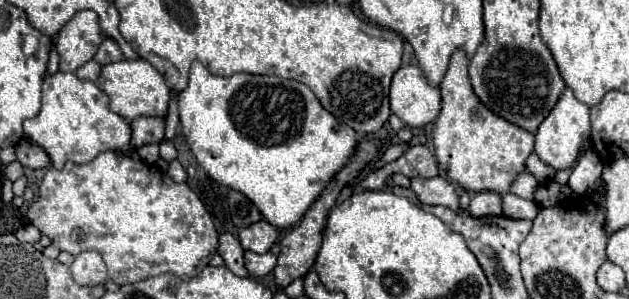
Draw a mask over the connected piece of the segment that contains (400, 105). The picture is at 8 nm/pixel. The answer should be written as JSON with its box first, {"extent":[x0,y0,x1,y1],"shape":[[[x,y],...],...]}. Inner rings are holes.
{"extent":[390,66,440,128],"shape":[[[402,66],[390,88],[390,108],[410,128],[426,126],[440,114],[440,90],[432,86],[420,66]]]}

